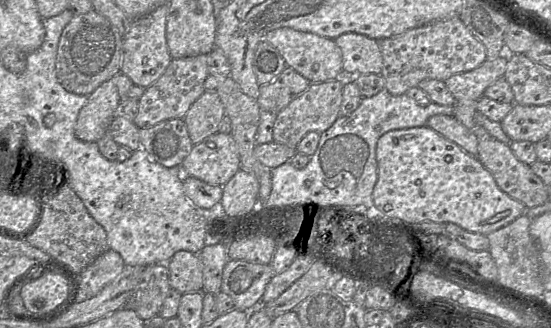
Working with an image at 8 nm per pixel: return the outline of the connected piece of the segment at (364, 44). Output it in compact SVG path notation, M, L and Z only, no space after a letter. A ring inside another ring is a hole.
M348 32L334 39L342 52L344 76L381 74L383 56L377 40Z

